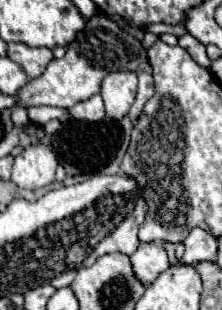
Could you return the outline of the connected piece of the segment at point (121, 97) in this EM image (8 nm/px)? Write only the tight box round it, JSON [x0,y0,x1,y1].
[102,71,138,119]

